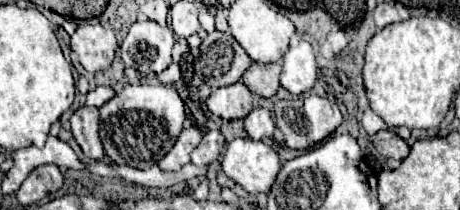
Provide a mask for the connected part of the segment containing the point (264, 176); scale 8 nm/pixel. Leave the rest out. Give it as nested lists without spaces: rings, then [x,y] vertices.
[[[234,138],[226,146],[222,170],[246,192],[270,192],[282,164],[272,146],[250,138]]]

